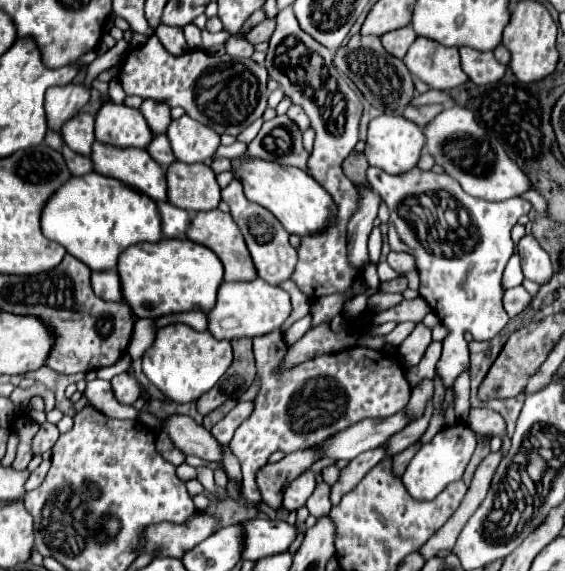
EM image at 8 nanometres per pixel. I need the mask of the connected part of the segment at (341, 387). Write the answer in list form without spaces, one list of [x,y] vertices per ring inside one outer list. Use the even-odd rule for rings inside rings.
[[[275,328],[269,334],[255,336],[253,338],[253,352],[255,352],[255,362],[257,362],[257,376],[261,378],[261,386],[257,396],[253,398],[253,412],[247,420],[241,422],[241,426],[235,430],[235,436],[229,444],[229,450],[237,456],[241,470],[243,470],[243,498],[251,508],[257,508],[263,504],[259,486],[255,482],[257,472],[267,464],[269,456],[277,450],[283,450],[285,454],[301,450],[301,448],[311,448],[315,444],[321,444],[329,436],[349,428],[357,420],[365,418],[387,418],[399,410],[405,408],[411,396],[411,386],[403,376],[403,364],[385,352],[369,350],[369,348],[359,348],[353,346],[349,350],[337,352],[337,354],[325,354],[317,356],[305,364],[299,364],[297,368],[277,372],[281,364],[281,356],[285,356],[287,344],[283,342],[283,334],[279,328]]]

